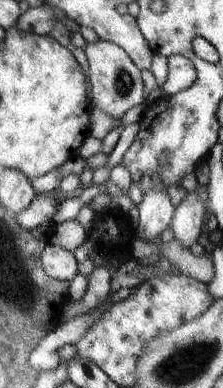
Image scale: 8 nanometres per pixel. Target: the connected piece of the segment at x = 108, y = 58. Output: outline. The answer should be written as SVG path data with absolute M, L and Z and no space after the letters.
M99 39L93 44L88 44L84 51L90 63L91 96L93 96L91 102L93 106L100 108L110 117L121 120L127 110L143 101L146 102L143 97L141 71L122 48L119 48L115 43Z

